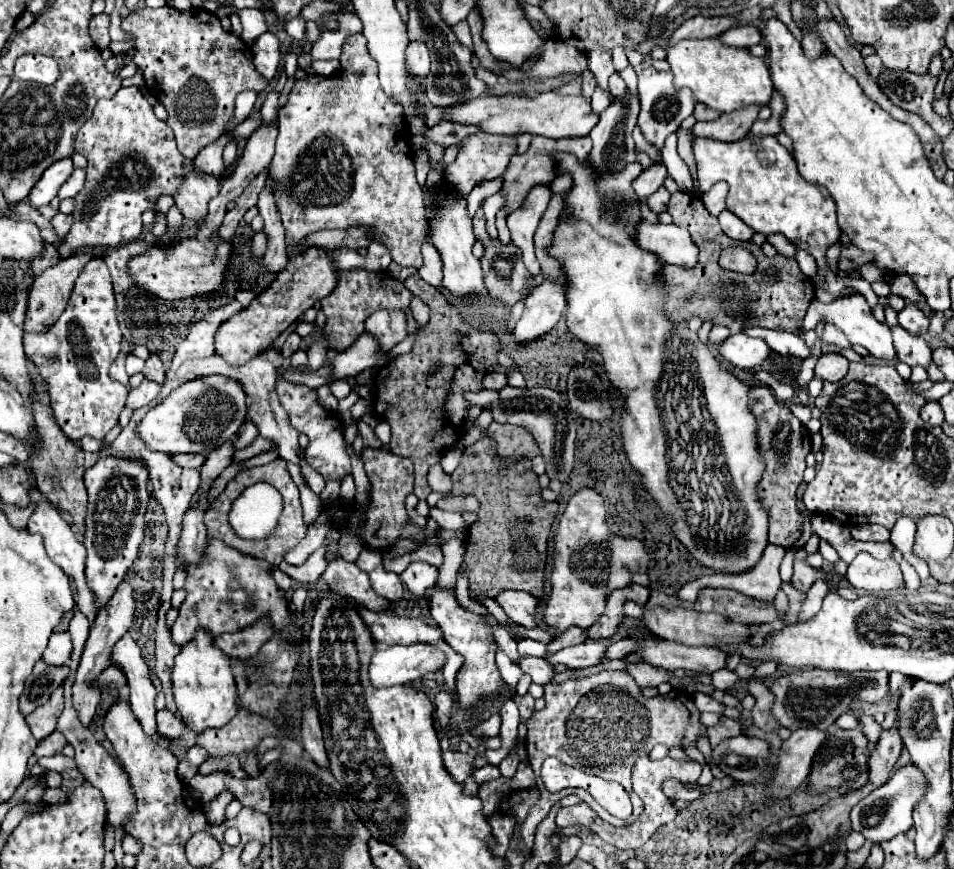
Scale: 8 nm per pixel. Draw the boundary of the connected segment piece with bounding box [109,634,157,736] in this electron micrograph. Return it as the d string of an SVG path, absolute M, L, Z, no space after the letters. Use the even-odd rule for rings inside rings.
M125 634L111 650L109 656L111 664L123 670L129 686L129 706L139 720L143 732L147 736L157 734L155 730L155 696L157 690L149 678L149 668L143 658L141 648L131 638L131 634Z

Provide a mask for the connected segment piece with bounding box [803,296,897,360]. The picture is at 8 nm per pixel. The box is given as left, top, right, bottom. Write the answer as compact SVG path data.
M847 296L847 298L841 298L841 300L833 302L833 304L821 304L821 302L813 300L809 310L807 310L807 316L803 320L803 331L813 330L821 320L833 322L837 328L841 328L845 332L845 336L849 338L851 344L859 344L859 346L867 348L867 352L873 358L879 358L879 360L895 360L897 358L897 350L893 346L889 326L881 324L881 322L877 322L873 318L871 308L869 308L869 304L867 304L867 300L863 296Z

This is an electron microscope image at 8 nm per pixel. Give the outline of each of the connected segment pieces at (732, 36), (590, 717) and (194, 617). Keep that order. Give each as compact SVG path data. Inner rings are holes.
M745 24L745 26L737 26L727 30L725 34L719 36L719 40L731 44L731 46L755 46L761 44L761 32L753 26L753 24Z
M603 670L591 678L581 678L581 680L567 680L563 684L551 684L545 686L545 702L547 706L541 712L533 712L533 716L527 720L527 756L529 756L529 764L535 772L537 778L537 788L543 788L541 782L541 762L547 756L555 756L561 762L579 768L585 774L591 776L599 776L611 782L621 784L633 802L633 814L627 820L619 820L613 814L600 807L594 798L581 788L571 788L571 794L577 794L581 800L586 802L598 816L606 821L611 822L613 826L627 826L629 822L633 822L635 818L639 818L641 810L643 810L643 802L639 796L633 796L631 792L631 766L635 764L635 758L639 758L639 754L649 754L653 750L655 744L667 744L667 746L695 746L699 734L705 734L705 726L699 722L699 710L695 708L693 696L687 692L671 692L667 696L657 696L657 698L645 698L643 692L639 690L639 686L635 684L635 680L631 678L631 674L627 672L617 672L617 670Z
M207 540L207 546L203 548L203 558L197 564L189 566L187 572L185 590L189 600L185 602L185 606L181 606L181 614L173 624L173 636L177 638L177 644L187 644L195 636L197 628L209 630L213 636L219 636L223 632L239 632L255 624L263 616L271 618L273 630L277 634L295 628L289 618L287 600L279 592L271 576L271 568L273 566L269 562L241 554L221 540ZM191 592L205 594L191 596Z

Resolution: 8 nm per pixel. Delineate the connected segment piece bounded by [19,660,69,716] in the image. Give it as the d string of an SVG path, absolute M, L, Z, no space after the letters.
M39 660L33 668L33 674L25 682L25 690L19 698L21 714L31 714L37 706L45 704L51 696L51 690L61 686L69 676L69 666L49 666Z

